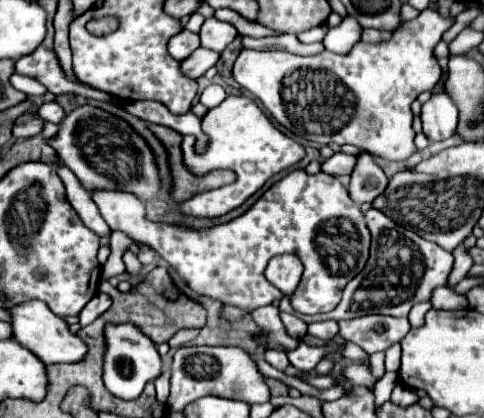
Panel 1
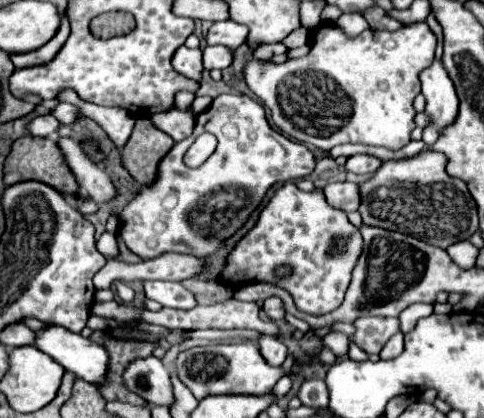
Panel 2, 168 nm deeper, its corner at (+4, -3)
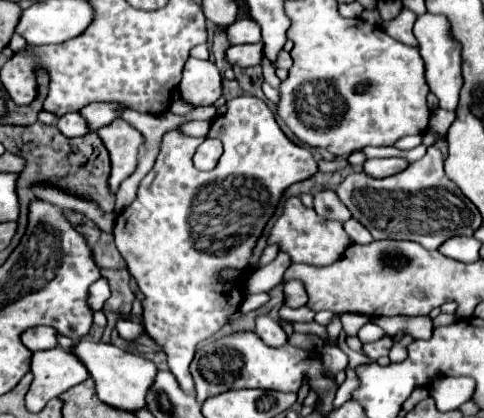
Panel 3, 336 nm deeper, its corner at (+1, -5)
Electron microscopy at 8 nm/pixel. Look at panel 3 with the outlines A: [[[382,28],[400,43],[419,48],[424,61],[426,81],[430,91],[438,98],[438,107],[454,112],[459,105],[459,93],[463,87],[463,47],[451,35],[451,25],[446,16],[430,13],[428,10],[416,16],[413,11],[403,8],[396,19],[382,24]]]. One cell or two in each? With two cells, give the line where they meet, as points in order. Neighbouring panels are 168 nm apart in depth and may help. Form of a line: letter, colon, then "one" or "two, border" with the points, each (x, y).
A: two, border (417, 16), (412, 25), (412, 35), (419, 47)

